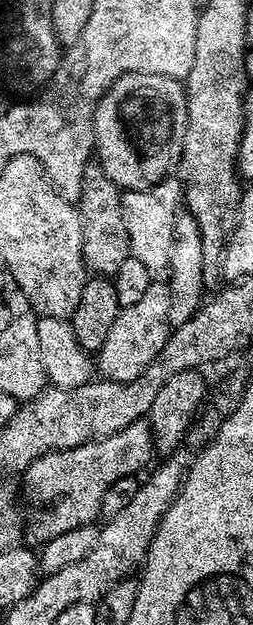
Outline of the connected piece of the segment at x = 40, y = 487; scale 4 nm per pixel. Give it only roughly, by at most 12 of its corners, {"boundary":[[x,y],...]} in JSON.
{"boundary":[[151,424],[43,454],[22,471],[39,544],[100,517],[152,465]]}

